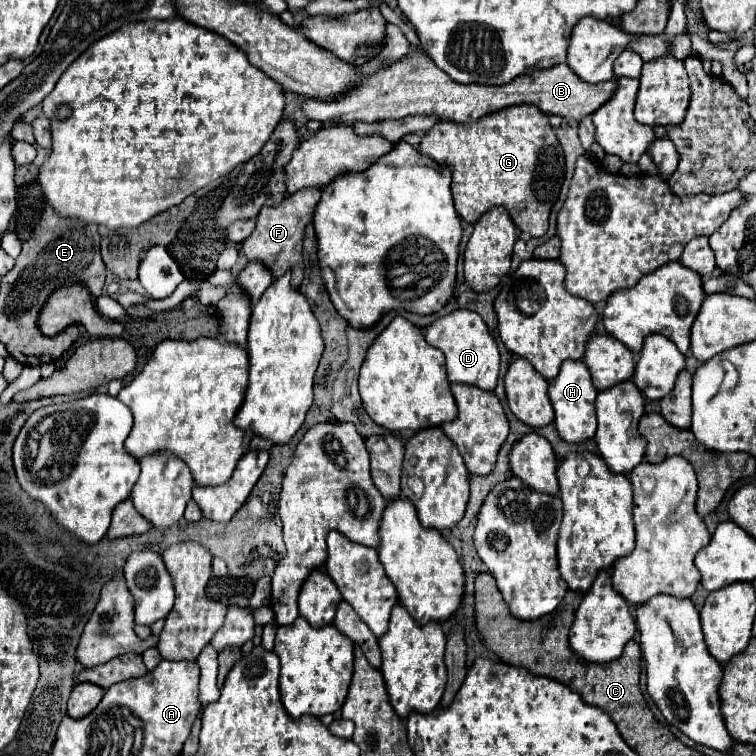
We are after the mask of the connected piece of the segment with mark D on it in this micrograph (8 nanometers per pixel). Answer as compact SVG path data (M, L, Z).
M457 309L445 317L439 317L427 327L425 339L445 353L447 375L451 383L475 385L485 391L495 389L499 377L499 349L479 313L469 309Z

